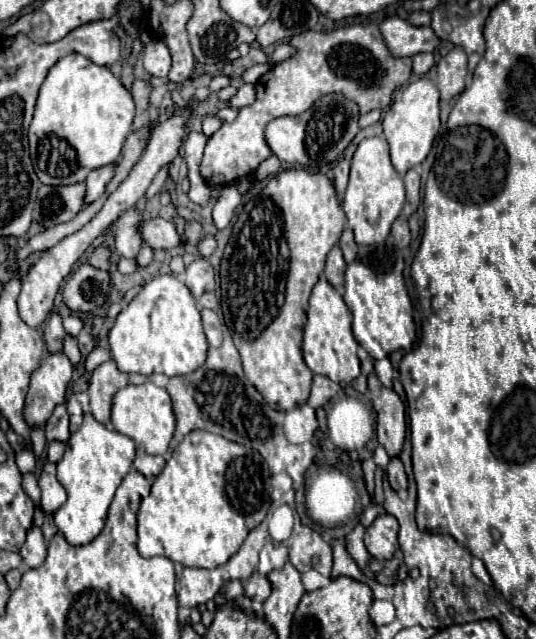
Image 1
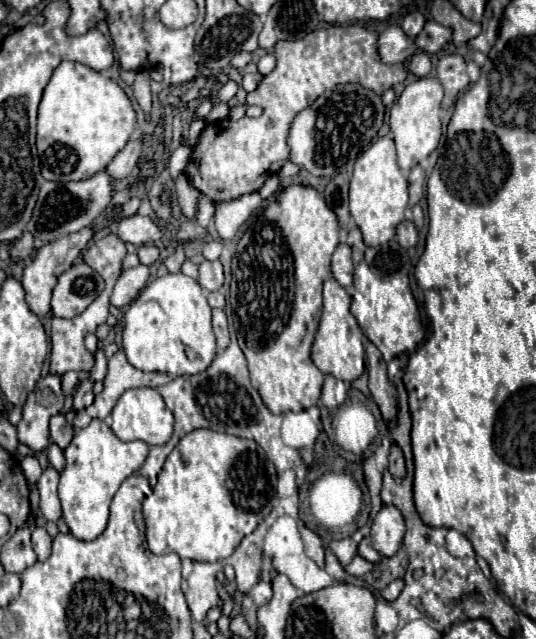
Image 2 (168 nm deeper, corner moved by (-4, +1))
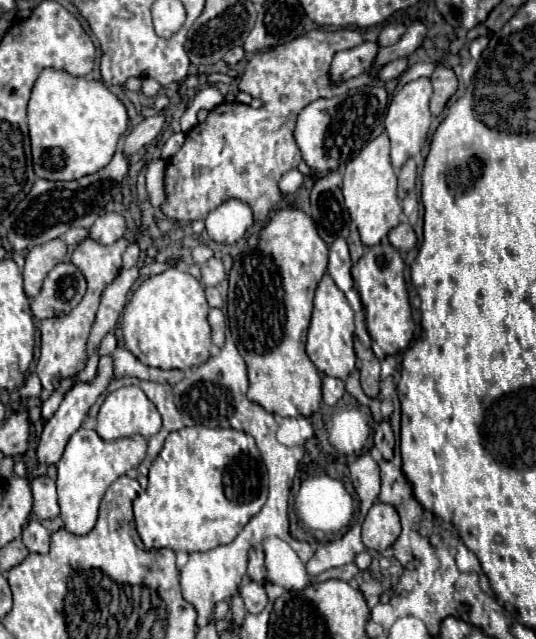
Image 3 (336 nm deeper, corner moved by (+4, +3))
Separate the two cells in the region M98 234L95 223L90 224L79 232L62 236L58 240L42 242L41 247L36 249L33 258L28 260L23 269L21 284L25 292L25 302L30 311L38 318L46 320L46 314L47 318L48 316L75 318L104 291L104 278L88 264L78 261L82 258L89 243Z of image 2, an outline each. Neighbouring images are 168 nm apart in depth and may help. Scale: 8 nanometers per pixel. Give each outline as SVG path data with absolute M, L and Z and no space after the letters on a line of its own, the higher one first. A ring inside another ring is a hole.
M95 223L90 224L82 228L79 232L73 232L71 235L62 236L62 238L58 240L42 242L41 247L36 249L33 258L28 260L27 265L23 269L24 274L21 284L25 292L25 302L28 308L30 308L30 311L36 314L38 318L46 320L46 314L47 318L50 316L52 291L58 282L58 277L82 258L84 250L87 249L89 243L91 243L98 234L99 232L97 228L95 228Z
M78 261L58 277L52 291L50 316L75 318L104 291L105 281L88 264Z

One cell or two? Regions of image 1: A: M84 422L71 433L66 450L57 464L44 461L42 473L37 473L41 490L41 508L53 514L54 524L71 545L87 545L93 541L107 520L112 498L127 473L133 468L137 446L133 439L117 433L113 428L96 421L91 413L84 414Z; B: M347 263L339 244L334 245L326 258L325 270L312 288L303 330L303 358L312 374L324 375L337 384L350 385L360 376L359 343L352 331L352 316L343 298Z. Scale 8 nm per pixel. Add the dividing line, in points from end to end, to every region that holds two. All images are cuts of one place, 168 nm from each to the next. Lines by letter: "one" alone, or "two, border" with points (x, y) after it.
A: two, border (57, 464), (56, 477), (66, 497), (52, 513)
B: two, border (323, 274), (332, 285), (342, 294)

